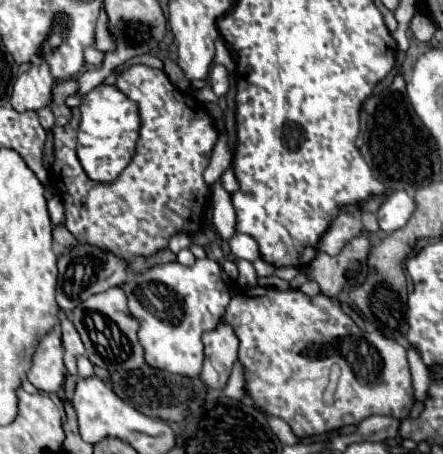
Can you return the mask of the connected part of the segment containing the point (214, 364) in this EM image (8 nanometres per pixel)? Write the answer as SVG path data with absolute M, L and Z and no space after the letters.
M222 321L218 325L216 331L210 331L202 337L204 341L204 367L202 367L202 375L200 379L204 381L204 385L208 385L210 389L224 389L226 381L230 377L232 365L238 359L238 337L234 335L232 327Z

